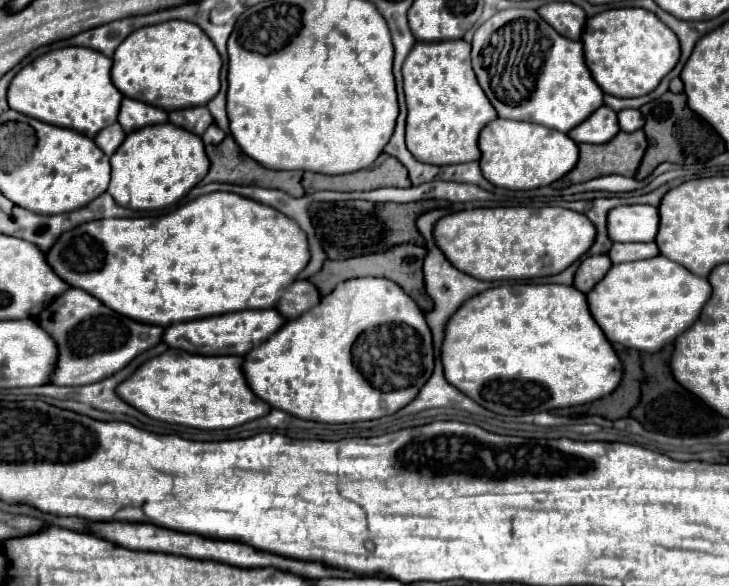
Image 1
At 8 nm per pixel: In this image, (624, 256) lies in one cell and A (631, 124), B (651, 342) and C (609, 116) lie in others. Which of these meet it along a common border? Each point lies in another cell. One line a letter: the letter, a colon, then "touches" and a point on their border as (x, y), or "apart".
A: apart
B: touches (637, 261)
C: apart

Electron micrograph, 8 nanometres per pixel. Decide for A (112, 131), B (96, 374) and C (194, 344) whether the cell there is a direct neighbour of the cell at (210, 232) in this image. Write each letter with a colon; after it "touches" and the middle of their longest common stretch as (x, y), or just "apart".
A: apart
B: touches (115, 310)
C: touches (221, 314)

